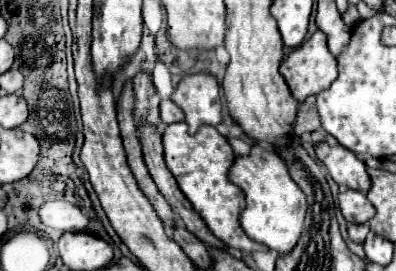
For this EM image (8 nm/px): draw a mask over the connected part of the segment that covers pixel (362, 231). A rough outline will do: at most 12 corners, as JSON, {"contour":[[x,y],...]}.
{"contour":[[350,223],[348,235],[354,243],[364,243],[370,229]]}

